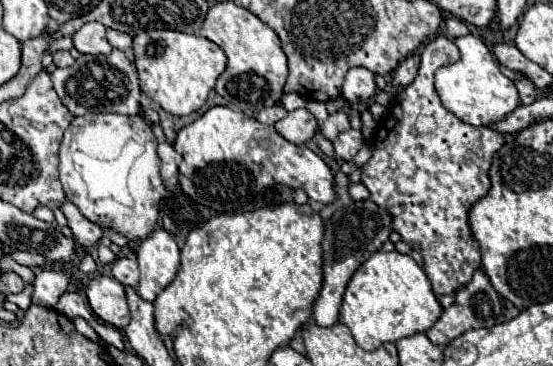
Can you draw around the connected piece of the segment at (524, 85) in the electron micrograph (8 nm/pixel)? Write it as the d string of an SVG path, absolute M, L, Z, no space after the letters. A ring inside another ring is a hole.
M522 78L520 82L516 82L516 88L518 88L518 96L520 96L520 104L532 104L536 100L536 86L528 80L528 78Z

